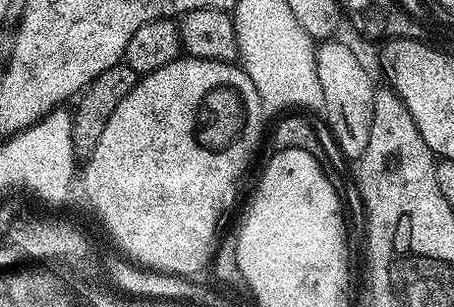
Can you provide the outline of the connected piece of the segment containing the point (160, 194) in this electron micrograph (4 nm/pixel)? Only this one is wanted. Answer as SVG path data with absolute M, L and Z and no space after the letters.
M177 57L162 69L154 69L148 75L137 78L134 89L118 101L118 109L107 112L104 119L105 128L102 137L94 149L94 153L83 164L84 191L88 194L87 206L92 211L100 207L99 218L108 226L112 234L111 242L115 246L124 243L136 259L143 263L152 263L152 267L165 267L168 271L196 271L204 259L208 259L208 251L212 251L212 230L216 227L216 215L220 215L220 207L224 207L227 199L232 199L232 183L238 183L244 159L254 159L256 146L260 143L260 134L264 131L264 114L266 108L258 101L258 89L254 89L254 81L244 72L244 68L232 61L222 59L194 59Z

